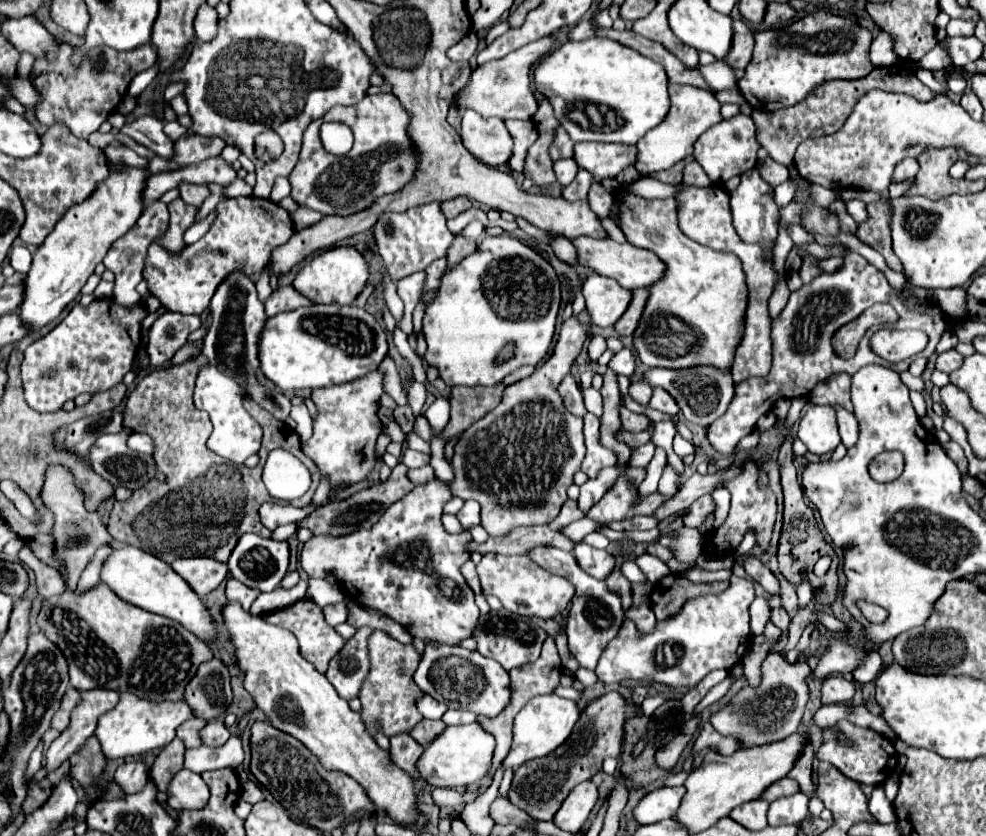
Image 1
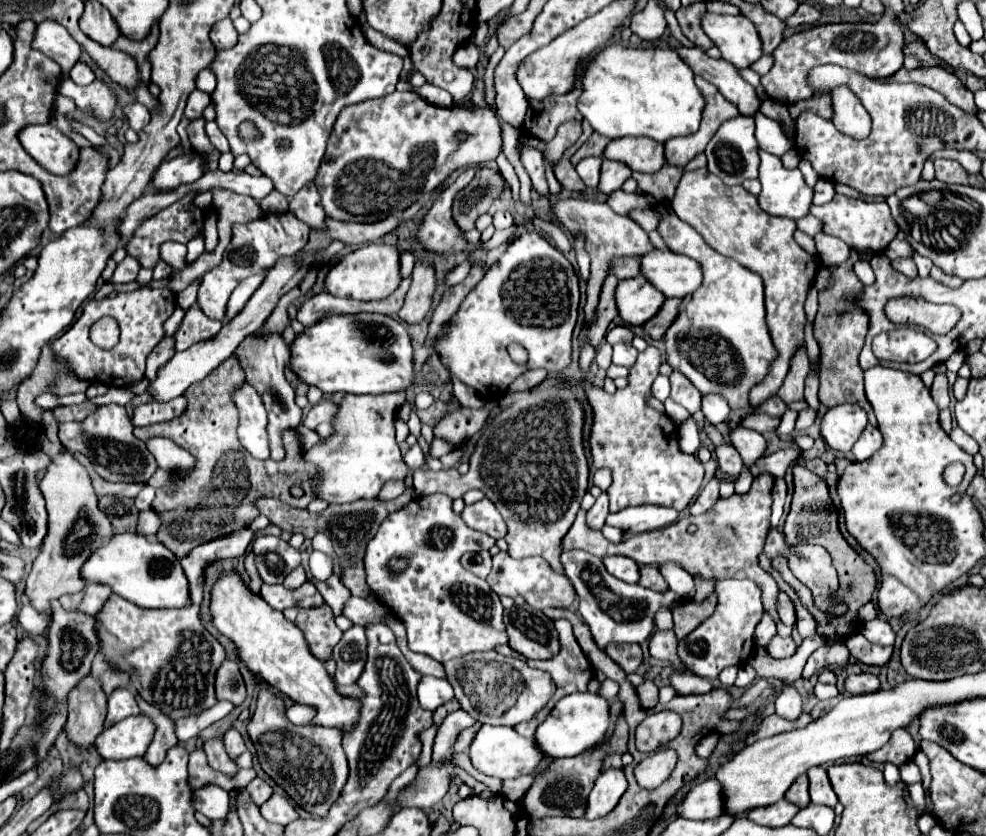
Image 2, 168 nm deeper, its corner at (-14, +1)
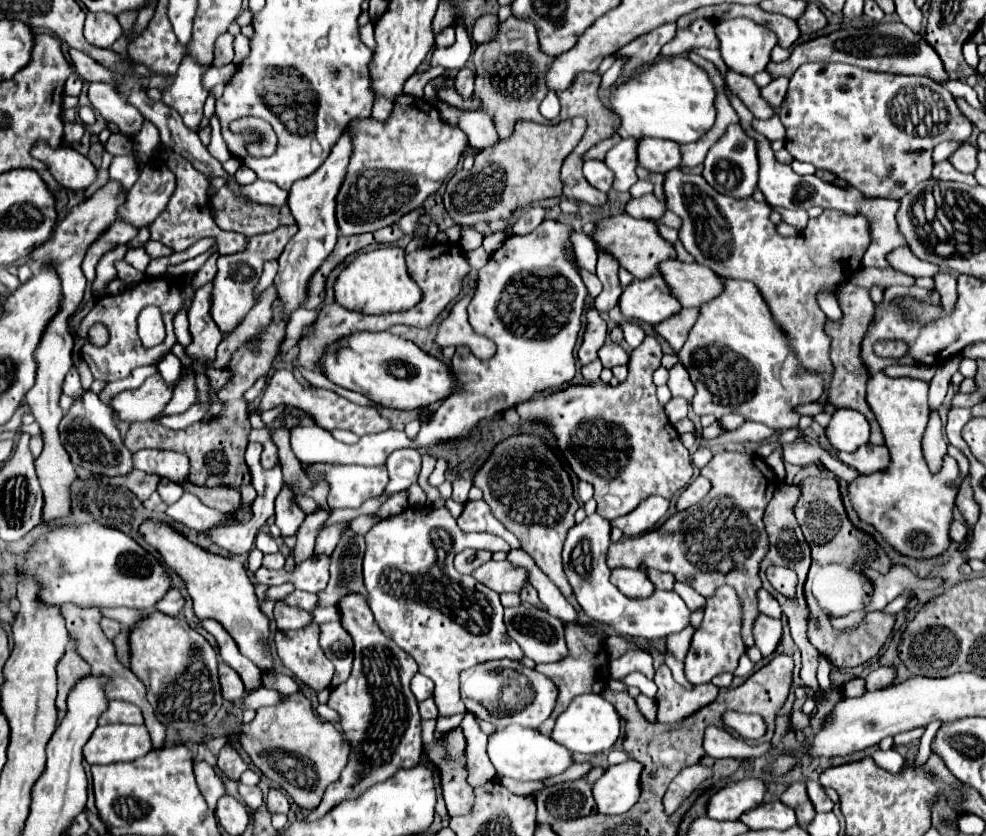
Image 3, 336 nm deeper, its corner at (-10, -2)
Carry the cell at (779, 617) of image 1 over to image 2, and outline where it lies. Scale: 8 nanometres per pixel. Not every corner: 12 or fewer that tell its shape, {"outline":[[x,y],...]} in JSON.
{"outline":[[786,593],[778,597],[778,613],[784,625],[796,625],[794,603]]}

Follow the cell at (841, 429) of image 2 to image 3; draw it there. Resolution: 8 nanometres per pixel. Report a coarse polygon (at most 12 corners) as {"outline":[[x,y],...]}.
{"outline":[[848,408],[836,410],[828,442],[844,452],[868,444],[868,420]]}

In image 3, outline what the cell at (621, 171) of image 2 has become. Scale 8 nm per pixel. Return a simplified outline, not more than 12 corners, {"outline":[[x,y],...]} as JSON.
{"outline":[[624,138],[606,154],[614,190],[636,184],[638,138]]}

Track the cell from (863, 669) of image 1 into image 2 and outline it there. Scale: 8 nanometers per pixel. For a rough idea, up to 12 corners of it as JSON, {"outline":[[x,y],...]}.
{"outline":[[852,633],[846,647],[858,661],[872,667],[888,665],[892,647],[874,645]]}

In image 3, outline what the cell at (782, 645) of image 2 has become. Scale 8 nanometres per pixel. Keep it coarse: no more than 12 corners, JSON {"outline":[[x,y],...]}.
{"outline":[[758,614],[754,642],[762,656],[770,656],[780,642],[782,624]]}

